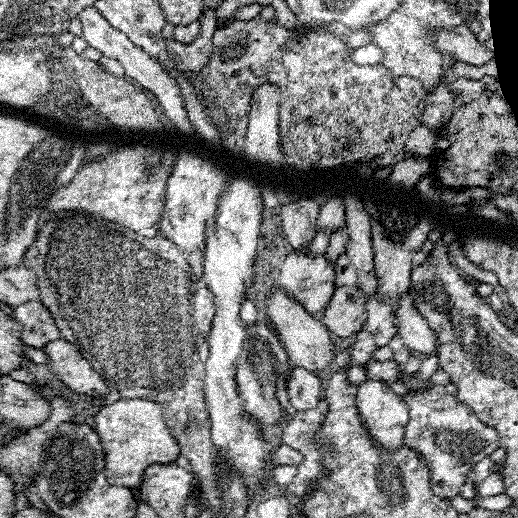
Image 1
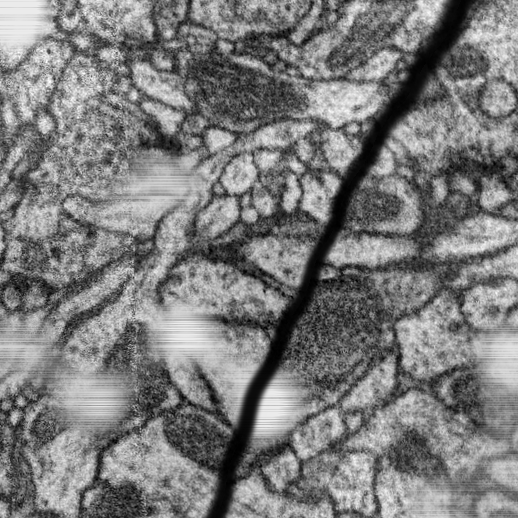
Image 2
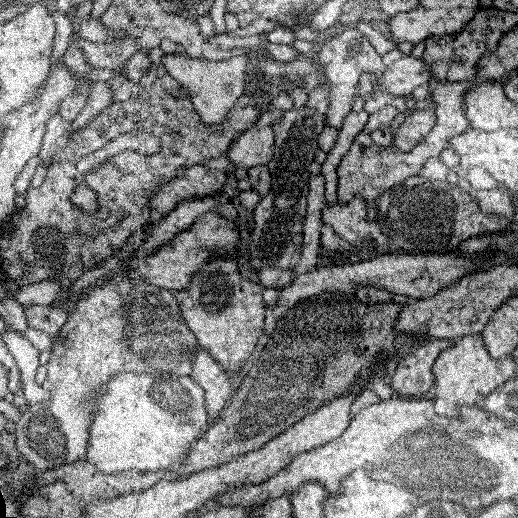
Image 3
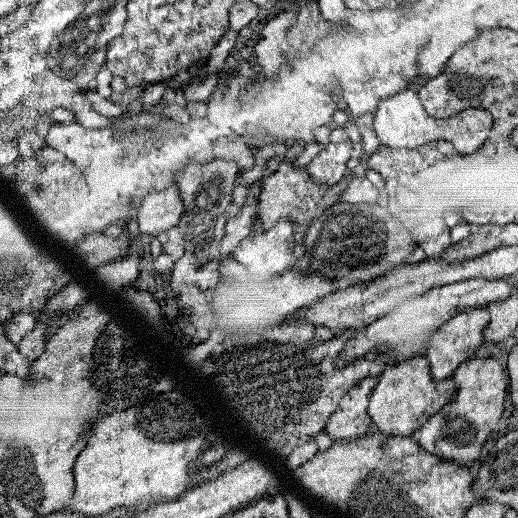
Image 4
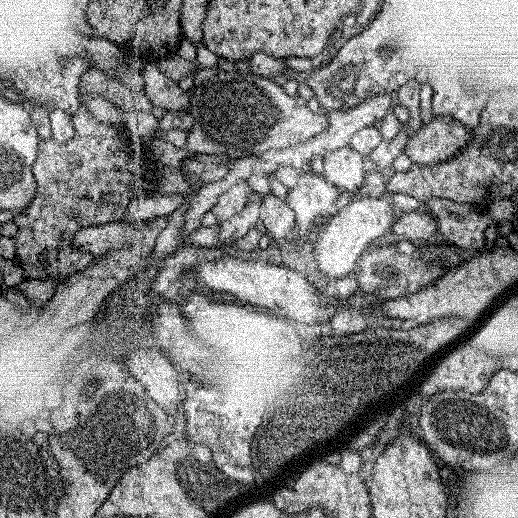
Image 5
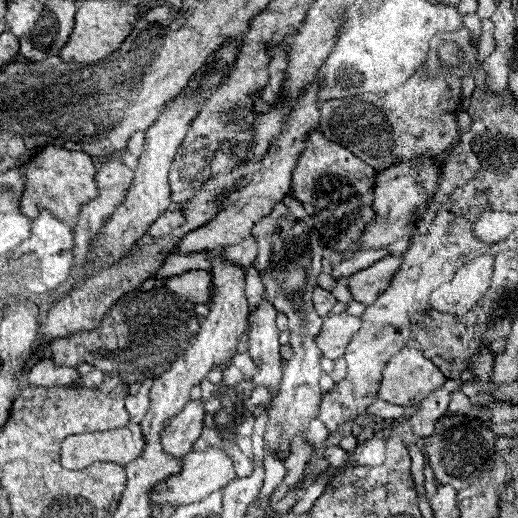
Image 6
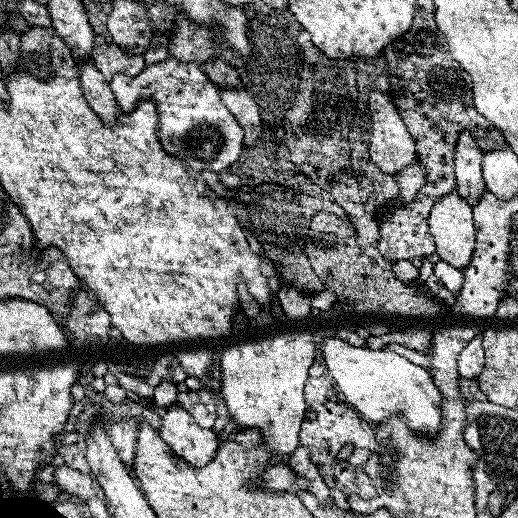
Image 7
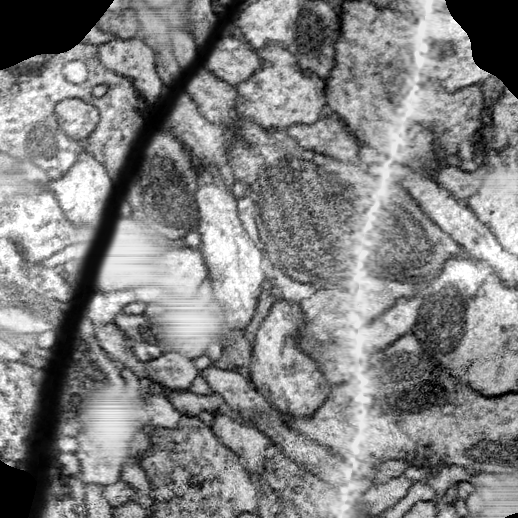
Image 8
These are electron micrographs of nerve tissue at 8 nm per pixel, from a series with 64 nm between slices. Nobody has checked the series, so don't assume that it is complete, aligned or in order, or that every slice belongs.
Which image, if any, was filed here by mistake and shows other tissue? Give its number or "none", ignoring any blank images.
7

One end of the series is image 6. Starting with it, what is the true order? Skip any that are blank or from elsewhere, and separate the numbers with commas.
6, 3, 4, 8, 2, 1, 5

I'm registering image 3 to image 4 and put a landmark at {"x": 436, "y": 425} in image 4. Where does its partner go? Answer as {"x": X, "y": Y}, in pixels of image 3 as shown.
{"x": 496, "y": 393}

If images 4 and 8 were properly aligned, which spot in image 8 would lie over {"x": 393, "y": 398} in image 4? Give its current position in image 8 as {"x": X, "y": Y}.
{"x": 295, "y": 100}

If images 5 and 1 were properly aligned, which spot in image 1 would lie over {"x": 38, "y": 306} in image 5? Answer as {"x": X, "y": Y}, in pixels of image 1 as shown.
{"x": 194, "y": 52}

